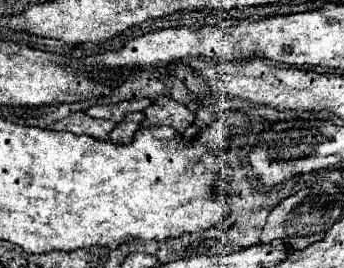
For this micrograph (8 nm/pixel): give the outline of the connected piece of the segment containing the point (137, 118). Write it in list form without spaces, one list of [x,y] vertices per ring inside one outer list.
[[[131,112],[131,114],[125,114],[123,122],[119,122],[113,132],[111,132],[111,140],[117,142],[117,144],[131,144],[133,142],[133,136],[137,132],[137,128],[141,126],[142,120],[145,118],[143,112]]]

